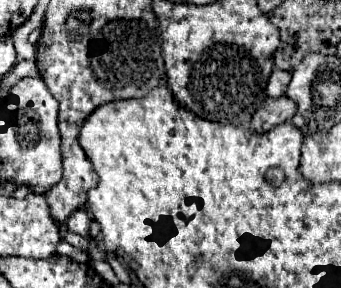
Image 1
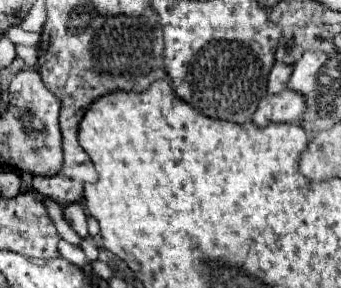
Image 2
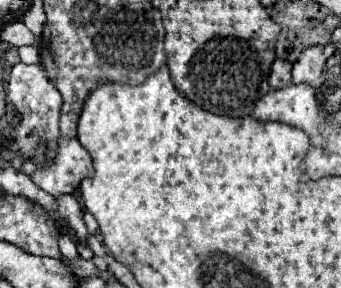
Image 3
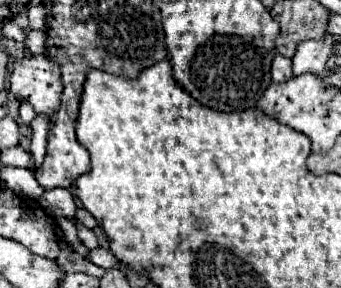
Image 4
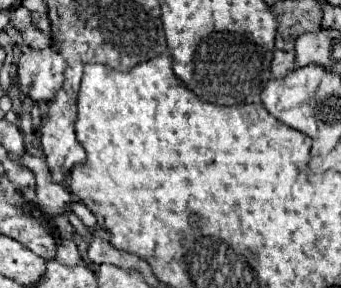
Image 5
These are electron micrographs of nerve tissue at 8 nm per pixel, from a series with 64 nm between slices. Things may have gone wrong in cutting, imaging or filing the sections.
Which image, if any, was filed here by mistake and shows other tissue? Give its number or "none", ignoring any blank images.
none

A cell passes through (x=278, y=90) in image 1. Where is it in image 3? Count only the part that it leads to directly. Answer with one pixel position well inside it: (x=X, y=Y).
(x=281, y=73)

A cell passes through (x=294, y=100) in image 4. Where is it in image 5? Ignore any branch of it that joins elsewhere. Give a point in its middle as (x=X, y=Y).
(x=311, y=99)

